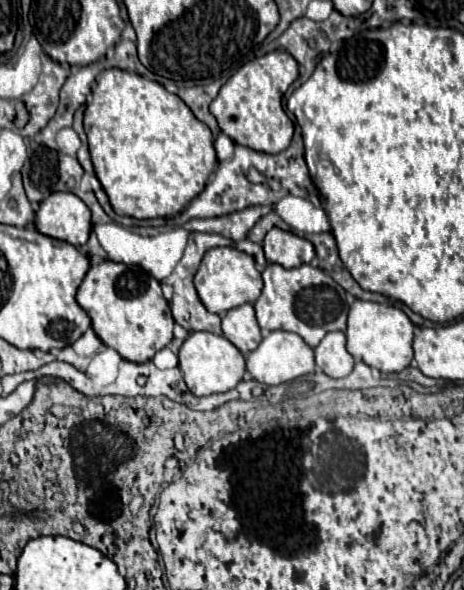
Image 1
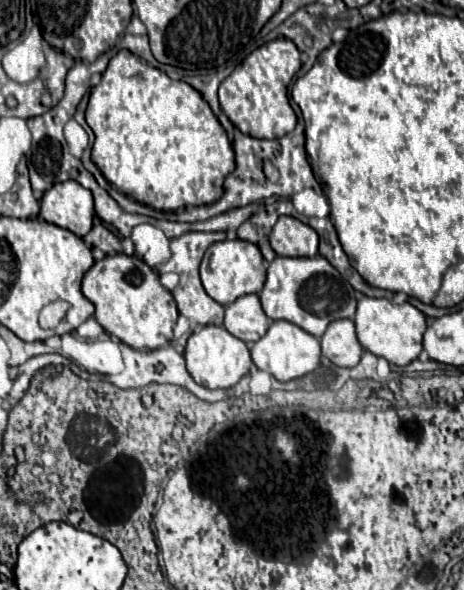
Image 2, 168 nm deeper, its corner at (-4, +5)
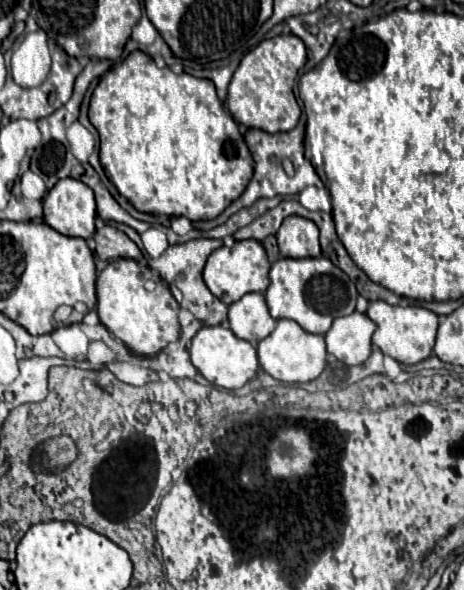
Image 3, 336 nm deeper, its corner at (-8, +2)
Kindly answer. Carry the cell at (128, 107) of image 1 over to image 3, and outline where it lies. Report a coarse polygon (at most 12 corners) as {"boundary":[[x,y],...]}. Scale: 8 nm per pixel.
{"boundary":[[140,50],[88,116],[140,212],[210,220],[252,178],[214,84]]}

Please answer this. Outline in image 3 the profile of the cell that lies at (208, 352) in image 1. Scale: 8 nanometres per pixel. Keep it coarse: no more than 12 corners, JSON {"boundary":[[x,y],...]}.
{"boundary":[[224,326],[190,344],[196,370],[236,390],[258,372],[256,348]]}

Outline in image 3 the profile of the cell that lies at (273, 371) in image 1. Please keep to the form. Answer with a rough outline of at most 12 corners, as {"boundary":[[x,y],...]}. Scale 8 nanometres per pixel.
{"boundary":[[278,320],[260,340],[264,372],[306,384],[326,366],[324,336]]}

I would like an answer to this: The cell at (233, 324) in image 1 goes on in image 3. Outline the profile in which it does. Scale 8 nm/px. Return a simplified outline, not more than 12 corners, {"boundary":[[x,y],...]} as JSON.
{"boundary":[[246,294],[228,306],[238,338],[254,346],[276,328],[264,296]]}

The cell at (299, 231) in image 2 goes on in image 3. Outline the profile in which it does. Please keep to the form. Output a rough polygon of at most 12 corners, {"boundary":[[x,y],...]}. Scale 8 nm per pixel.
{"boundary":[[288,216],[276,232],[280,256],[320,258],[318,228]]}

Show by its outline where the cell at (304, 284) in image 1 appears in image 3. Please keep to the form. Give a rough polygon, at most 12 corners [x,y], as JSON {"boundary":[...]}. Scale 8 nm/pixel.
{"boundary":[[280,258],[264,296],[274,320],[326,334],[356,310],[328,258]]}

